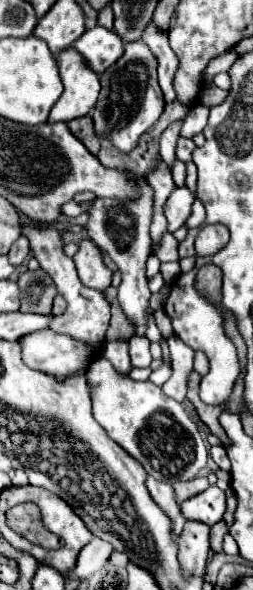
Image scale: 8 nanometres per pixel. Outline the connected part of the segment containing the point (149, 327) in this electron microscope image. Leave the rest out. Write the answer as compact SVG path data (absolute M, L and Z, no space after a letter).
M148 306L148 324L146 324L146 336L148 336L148 340L152 340L152 342L158 342L160 338L162 338L162 334L160 334L160 330L158 330L158 326L156 326L156 322L154 322L154 310Z

